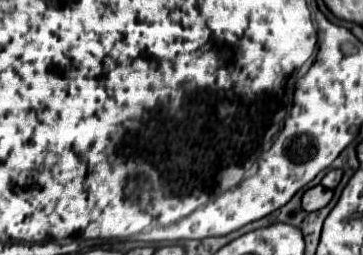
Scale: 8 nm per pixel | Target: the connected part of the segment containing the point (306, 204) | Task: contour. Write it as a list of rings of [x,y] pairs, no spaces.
[[[318,184],[314,188],[308,188],[302,196],[302,210],[306,210],[306,212],[320,210],[330,202],[330,198],[332,198],[332,190],[324,188],[322,184]]]

